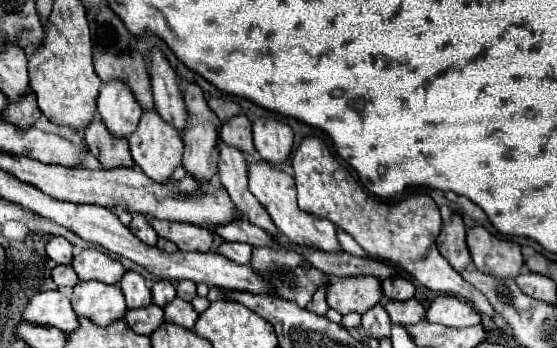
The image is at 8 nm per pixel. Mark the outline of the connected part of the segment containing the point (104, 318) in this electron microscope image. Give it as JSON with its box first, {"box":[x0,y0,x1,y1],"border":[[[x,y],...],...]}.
{"box":[71,280,127,326],"border":[[[97,280],[79,282],[73,288],[71,304],[77,316],[85,316],[97,322],[99,326],[109,326],[111,322],[121,320],[127,312],[121,288]]]}

